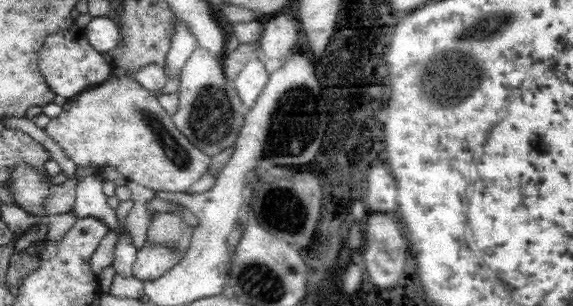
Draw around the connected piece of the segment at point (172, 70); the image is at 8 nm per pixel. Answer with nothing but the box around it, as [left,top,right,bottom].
[163,17,199,77]

